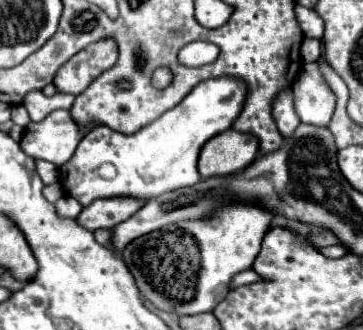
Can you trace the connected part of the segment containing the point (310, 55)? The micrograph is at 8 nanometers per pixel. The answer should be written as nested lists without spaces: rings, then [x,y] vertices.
[[[303,39],[303,47],[301,47],[301,55],[305,61],[317,61],[321,55],[321,41],[319,39]]]

